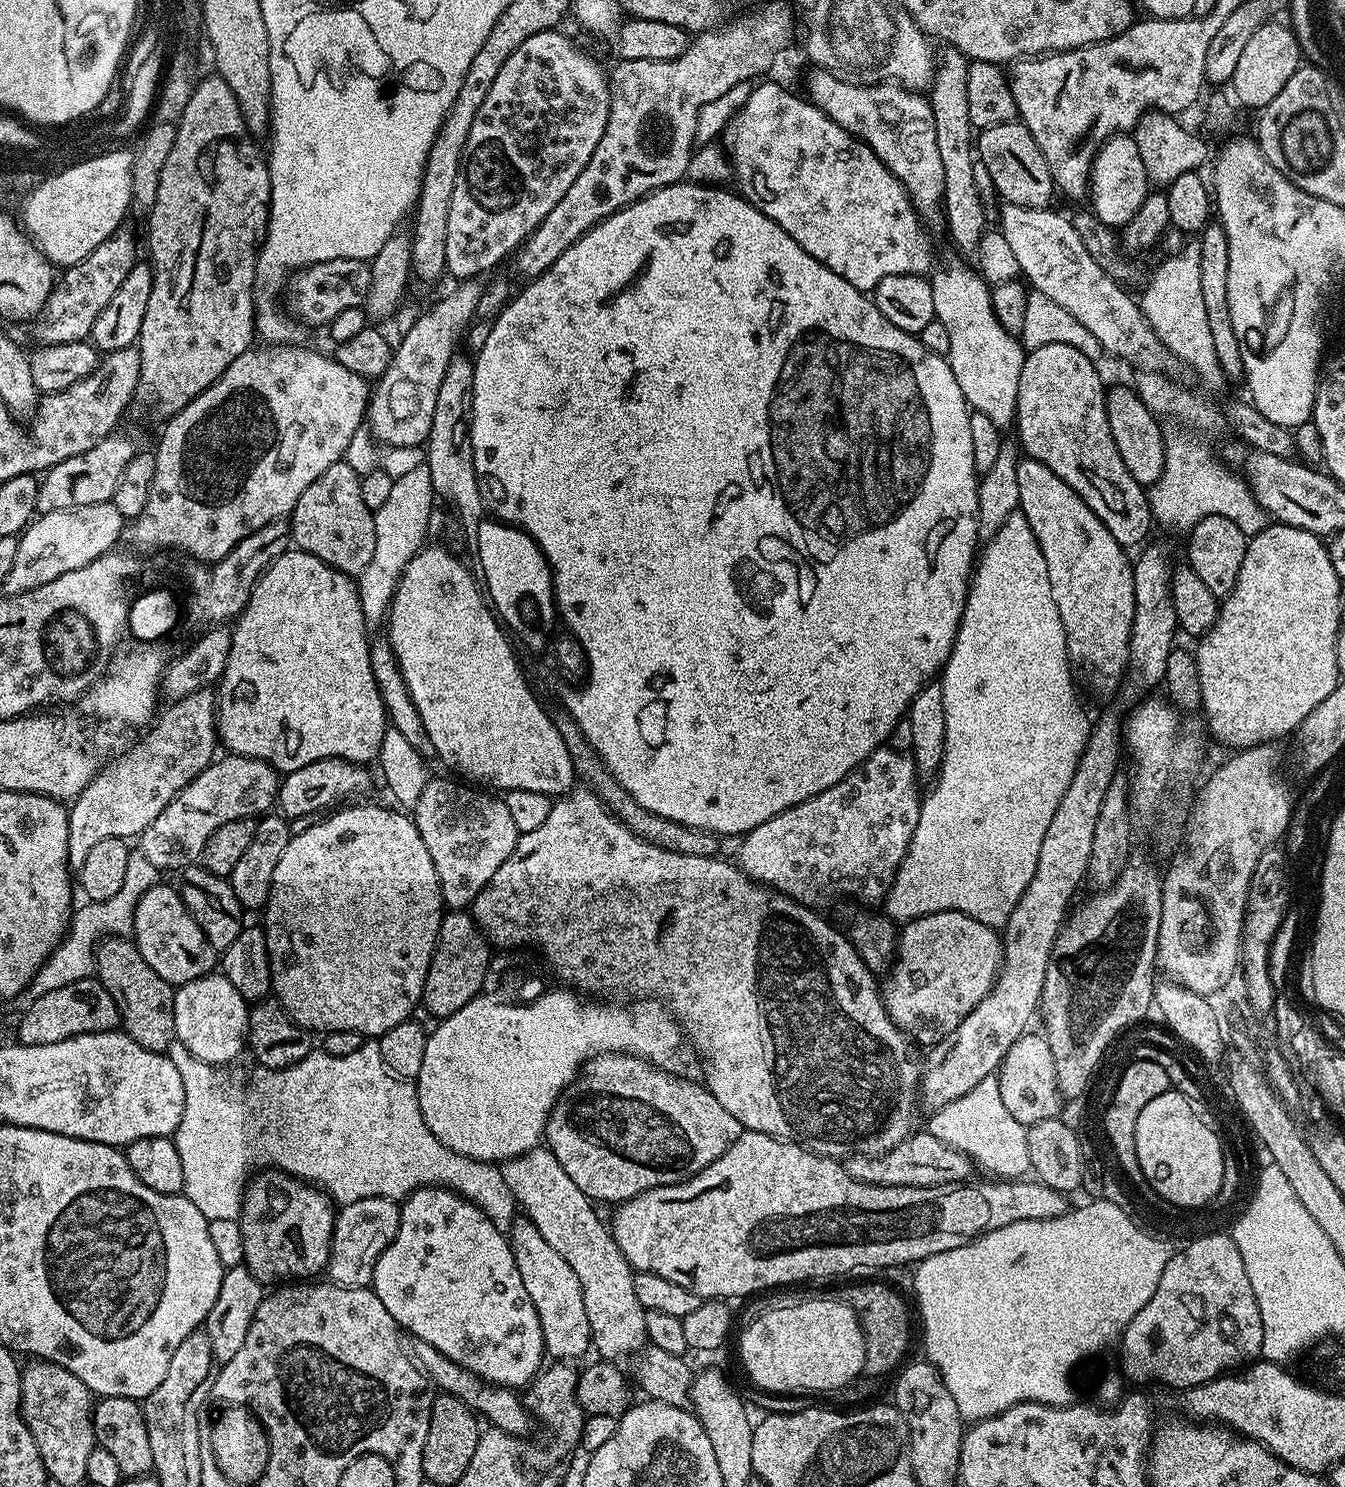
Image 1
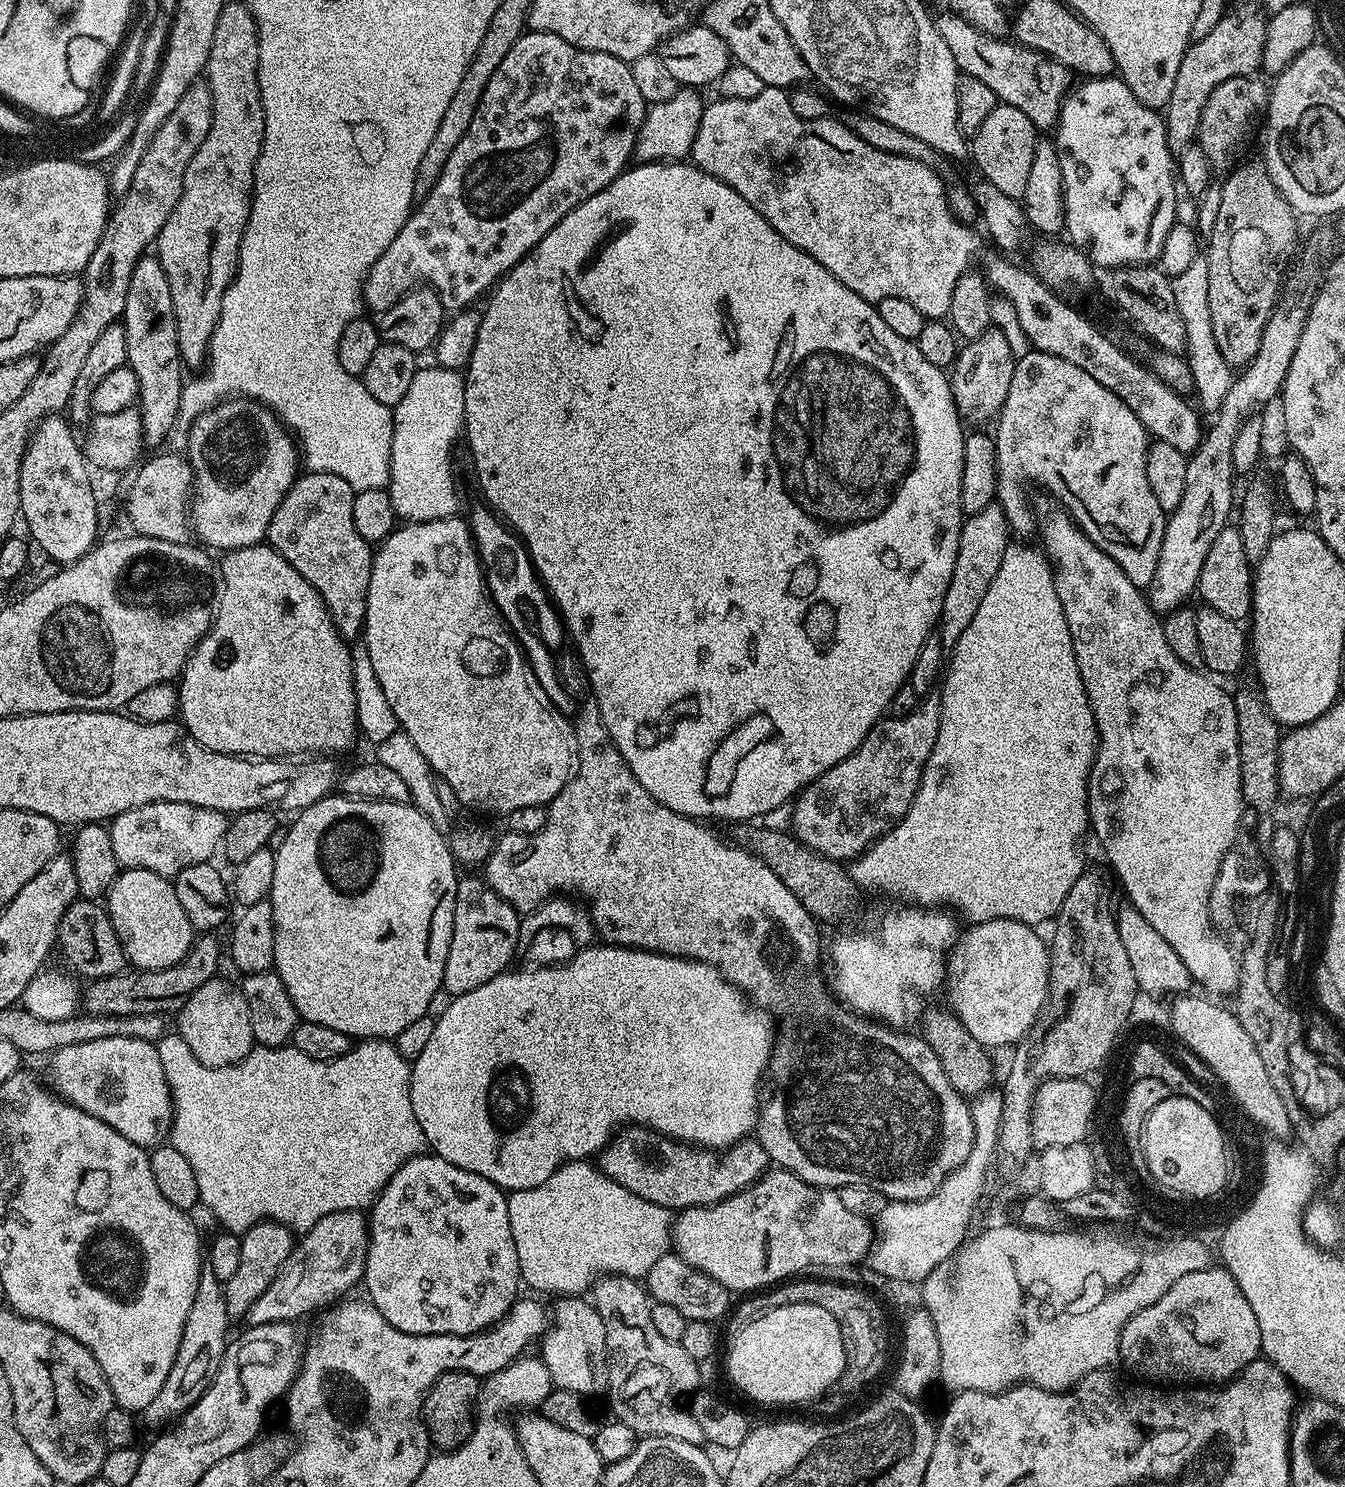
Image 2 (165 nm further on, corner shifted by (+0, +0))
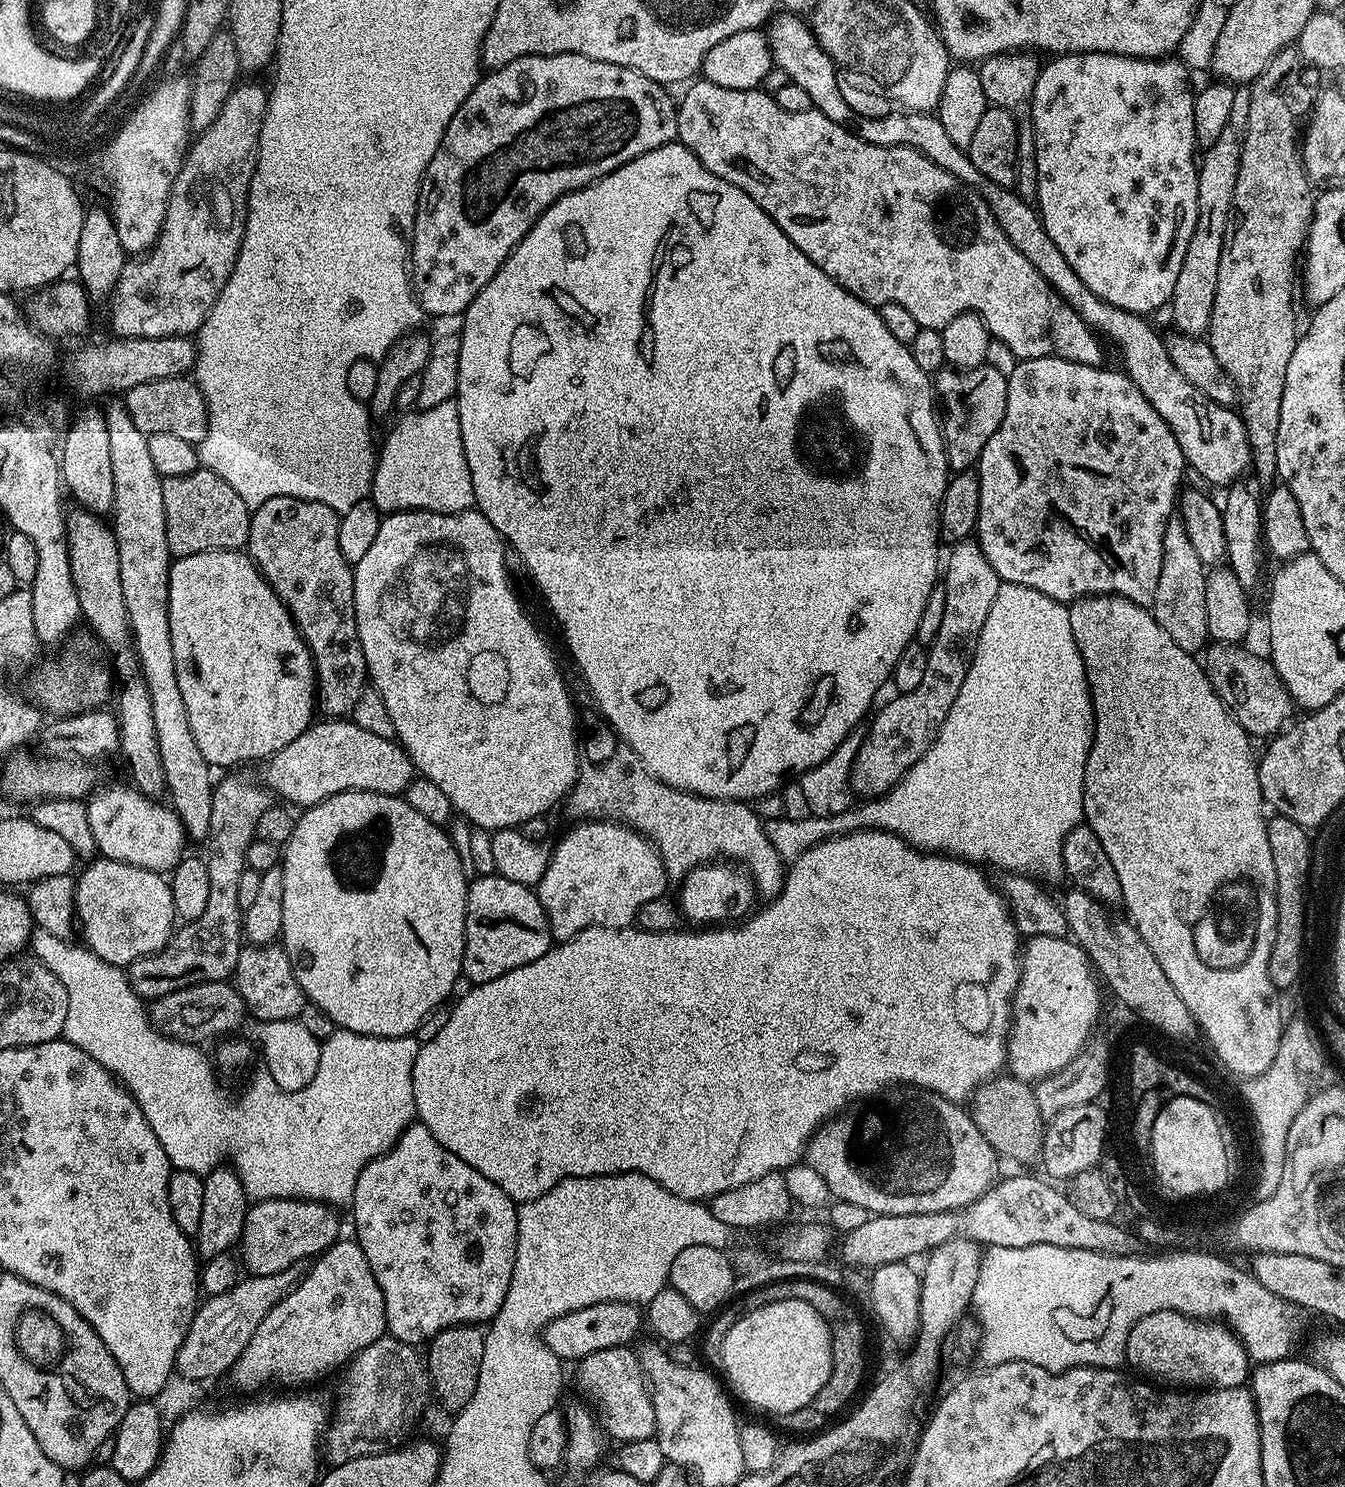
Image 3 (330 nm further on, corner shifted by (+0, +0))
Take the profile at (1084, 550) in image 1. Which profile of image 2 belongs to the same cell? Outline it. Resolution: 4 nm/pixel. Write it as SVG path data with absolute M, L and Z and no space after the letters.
M1040 494L1036 500L1036 512L1040 515L1041 542L1039 543L1052 566L1054 586L1058 590L1058 602L1062 602L1062 610L1066 614L1066 626L1070 626L1070 638L1074 646L1074 658L1078 662L1078 674L1082 674L1082 686L1088 695L1096 723L1098 737L1096 757L1088 775L1088 822L1091 835L1096 835L1105 858L1112 863L1111 871L1114 876L1116 871L1115 879L1118 884L1120 879L1120 884L1128 895L1125 896L1127 903L1133 904L1142 914L1142 918L1146 918L1146 922L1150 922L1150 926L1154 926L1154 930L1158 930L1158 934L1162 934L1162 938L1166 938L1166 942L1174 946L1175 953L1186 964L1186 970L1192 975L1193 981L1197 985L1205 984L1216 992L1235 993L1239 986L1240 970L1237 953L1232 953L1219 940L1221 937L1214 931L1208 917L1211 887L1214 886L1224 856L1231 852L1237 843L1236 834L1238 835L1241 831L1240 815L1246 807L1242 792L1242 774L1239 772L1238 718L1233 697L1229 693L1224 693L1215 684L1217 681L1211 675L1205 674L1200 668L1186 666L1178 659L1170 650L1170 642L1166 642L1161 617L1148 604L1147 595L1138 586L1134 586L1130 578L1126 578L1122 566L1118 566L1118 562L1114 562L1110 554L1106 554L1101 548L1094 546L1094 542L1090 542L1088 535L1072 521L1072 517L1059 507L1055 500Z

